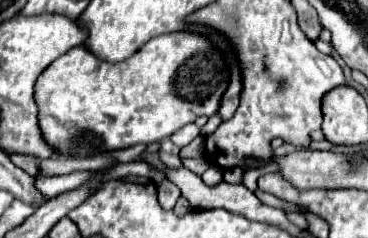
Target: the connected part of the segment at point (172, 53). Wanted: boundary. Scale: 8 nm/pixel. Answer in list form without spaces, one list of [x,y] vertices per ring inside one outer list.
[[[171,32],[149,40],[131,58],[117,64],[99,60],[89,52],[89,48],[77,46],[59,56],[39,76],[35,98],[39,106],[39,126],[49,144],[53,144],[61,154],[95,156],[109,150],[129,148],[133,144],[159,142],[185,124],[195,122],[199,116],[217,114],[227,86],[229,68],[209,38],[195,32]]]

